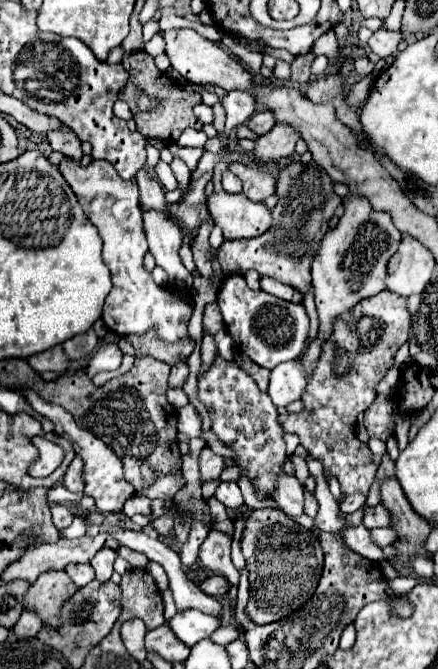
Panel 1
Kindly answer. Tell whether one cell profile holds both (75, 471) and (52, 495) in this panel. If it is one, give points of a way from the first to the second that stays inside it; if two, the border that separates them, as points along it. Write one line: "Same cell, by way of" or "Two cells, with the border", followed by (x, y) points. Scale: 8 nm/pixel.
Two cells, with the border (64, 486), (65, 488), (67, 488), (67, 490), (70, 490), (74, 493), (84, 491)

